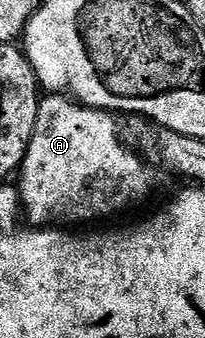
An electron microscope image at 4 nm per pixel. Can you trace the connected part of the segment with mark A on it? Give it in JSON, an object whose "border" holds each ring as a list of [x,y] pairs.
{"border":[[[65,95],[46,98],[41,101],[33,138],[19,170],[21,207],[30,226],[89,227],[92,221],[105,221],[152,195],[158,170],[126,144],[112,112],[93,109]]]}

